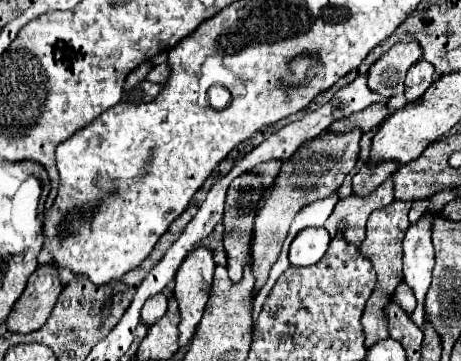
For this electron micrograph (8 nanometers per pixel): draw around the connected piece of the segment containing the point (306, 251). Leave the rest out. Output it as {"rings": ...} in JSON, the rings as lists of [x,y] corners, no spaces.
{"rings":[[[313,227],[313,229],[305,229],[301,231],[289,249],[289,261],[291,265],[299,265],[299,267],[307,267],[313,265],[317,261],[321,261],[321,257],[327,251],[331,237],[323,227]]]}

